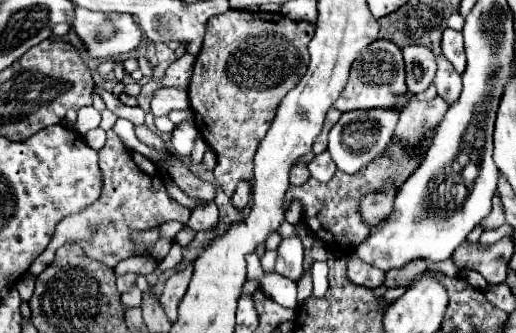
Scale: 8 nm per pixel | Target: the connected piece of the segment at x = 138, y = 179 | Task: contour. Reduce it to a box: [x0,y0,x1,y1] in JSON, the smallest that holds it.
[29,131,191,275]

